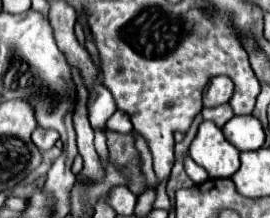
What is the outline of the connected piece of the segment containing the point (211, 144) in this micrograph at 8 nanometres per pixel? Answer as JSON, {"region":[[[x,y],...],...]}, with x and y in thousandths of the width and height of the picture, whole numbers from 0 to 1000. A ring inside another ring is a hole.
{"region":[[[767,550],[744,560],[700,706],[781,817],[856,817],[885,780],[885,688],[826,624],[819,587]]]}

